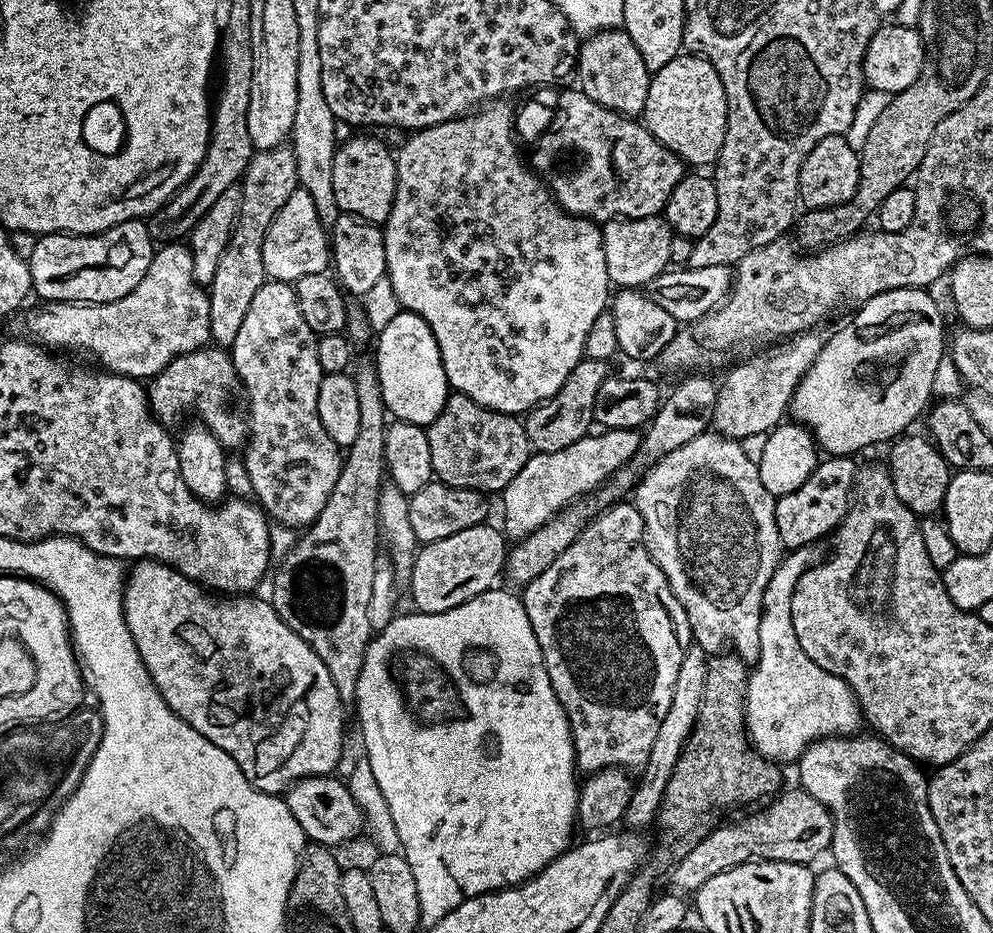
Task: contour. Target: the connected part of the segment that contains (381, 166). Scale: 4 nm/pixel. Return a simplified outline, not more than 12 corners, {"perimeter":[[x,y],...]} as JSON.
{"perimeter":[[352,134],[334,154],[334,202],[383,225],[396,157]]}

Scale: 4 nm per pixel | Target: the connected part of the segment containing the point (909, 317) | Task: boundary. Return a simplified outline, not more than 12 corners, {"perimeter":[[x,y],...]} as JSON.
{"perimeter":[[931,291],[874,294],[788,403],[828,456],[905,435],[946,332]]}

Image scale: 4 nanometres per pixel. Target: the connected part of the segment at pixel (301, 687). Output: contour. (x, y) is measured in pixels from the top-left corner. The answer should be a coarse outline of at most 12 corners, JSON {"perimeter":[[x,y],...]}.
{"perimeter":[[137,560],[166,706],[258,790],[337,771],[345,701],[256,594]]}

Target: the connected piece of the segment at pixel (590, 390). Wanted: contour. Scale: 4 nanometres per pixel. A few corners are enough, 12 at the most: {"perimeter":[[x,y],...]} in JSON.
{"perimeter":[[582,358],[522,423],[536,452],[588,435],[609,361]]}

